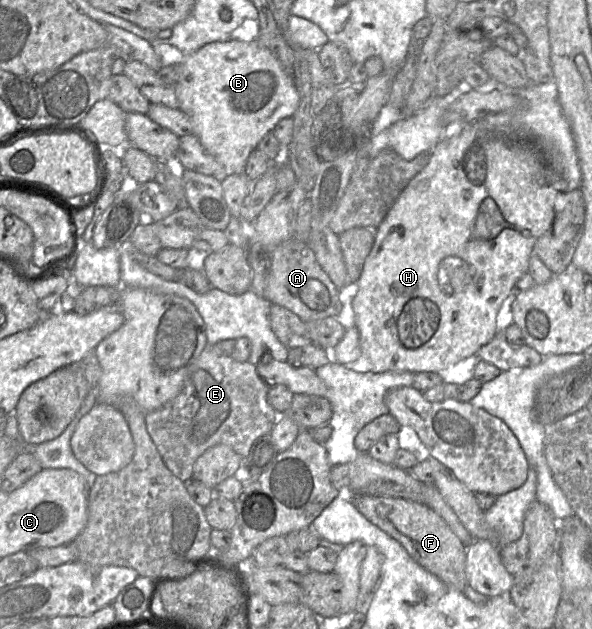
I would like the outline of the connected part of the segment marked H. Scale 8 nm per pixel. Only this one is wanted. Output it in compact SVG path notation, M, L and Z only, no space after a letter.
M473 123L454 136L442 139L431 150L430 161L401 192L384 220L375 230L375 242L367 256L357 287L351 293L352 323L359 331L364 367L374 373L387 371L444 371L459 361L475 355L497 333L497 318L517 281L529 270L536 241L552 226L556 216L556 201L568 186L561 175L545 159L539 145L531 139L509 140L490 134Z

